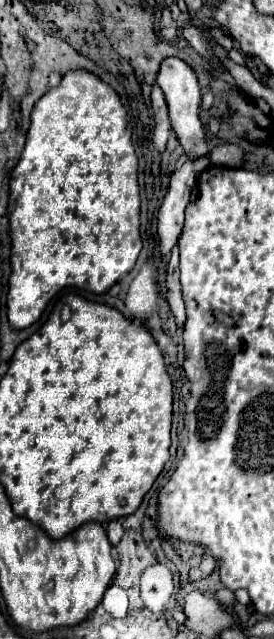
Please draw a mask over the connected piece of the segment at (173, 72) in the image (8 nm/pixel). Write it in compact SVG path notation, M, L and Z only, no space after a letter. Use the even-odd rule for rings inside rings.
M170 56L170 58L162 60L156 82L160 84L160 88L162 88L164 96L166 96L172 130L176 132L180 144L184 146L186 156L194 160L194 158L198 158L202 154L208 154L208 148L206 148L206 142L204 142L204 128L202 128L202 122L200 122L200 116L198 116L200 114L202 92L200 92L200 82L198 82L196 72L184 60Z

